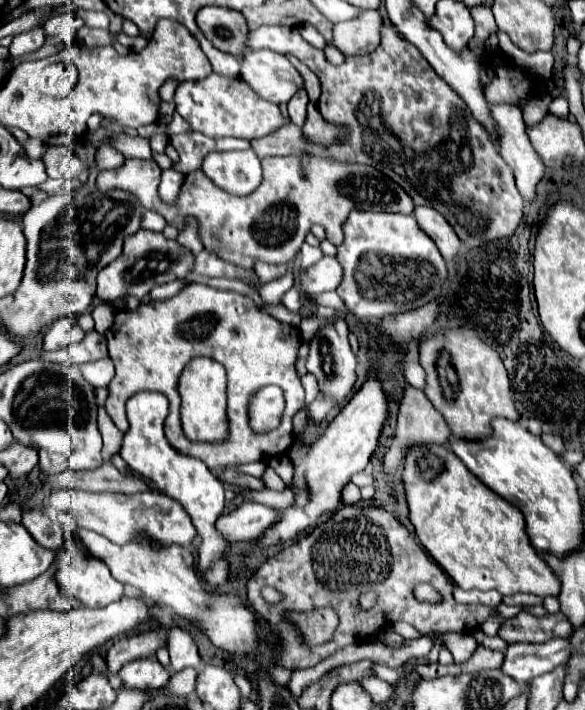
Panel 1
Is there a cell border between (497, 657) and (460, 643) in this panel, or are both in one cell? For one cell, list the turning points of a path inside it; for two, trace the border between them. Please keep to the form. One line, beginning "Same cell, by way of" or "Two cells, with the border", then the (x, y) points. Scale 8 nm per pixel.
Two cells, with the border (456, 666), (458, 666), (460, 663), (466, 662), (467, 660), (470, 660), (470, 657), (474, 655), (478, 646)

